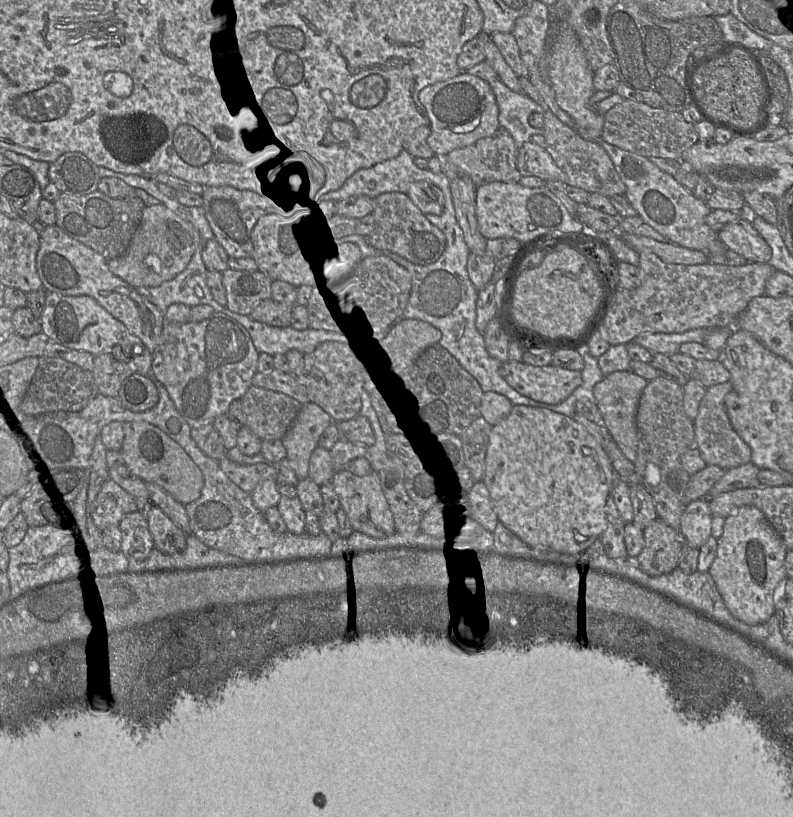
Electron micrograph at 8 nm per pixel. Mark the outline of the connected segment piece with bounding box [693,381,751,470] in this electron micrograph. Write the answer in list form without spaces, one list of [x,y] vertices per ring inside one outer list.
[[[730,381],[707,388],[699,404],[698,415],[693,420],[694,446],[707,465],[718,466],[723,470],[751,462],[750,447],[733,429],[724,406],[724,398],[731,390]]]

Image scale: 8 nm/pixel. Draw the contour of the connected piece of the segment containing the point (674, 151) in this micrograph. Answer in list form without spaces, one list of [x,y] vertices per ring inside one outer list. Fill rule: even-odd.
[[[625,99],[604,115],[602,139],[607,143],[637,155],[680,160],[682,154],[698,142],[694,125],[684,120],[680,112],[653,108],[645,102]]]

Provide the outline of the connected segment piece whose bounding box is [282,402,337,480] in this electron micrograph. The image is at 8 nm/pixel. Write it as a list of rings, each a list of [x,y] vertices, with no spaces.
[[[315,403],[302,404],[294,423],[282,438],[287,459],[298,479],[309,476],[312,452],[318,446],[322,433],[334,422],[332,417]]]

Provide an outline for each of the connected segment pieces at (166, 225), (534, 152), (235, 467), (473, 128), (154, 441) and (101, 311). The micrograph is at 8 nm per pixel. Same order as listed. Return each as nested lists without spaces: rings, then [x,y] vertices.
[[[163,203],[145,206],[128,248],[121,256],[108,260],[108,268],[134,288],[156,287],[173,279],[187,267],[200,240],[199,231]]]
[[[532,141],[518,150],[517,168],[521,176],[536,176],[544,181],[560,180],[560,169],[546,148]]]
[[[225,456],[218,464],[225,475],[247,493],[251,493],[259,482],[277,478],[277,465],[269,463],[241,465]]]
[[[461,72],[453,78],[424,87],[418,97],[429,117],[431,133],[427,143],[438,156],[472,145],[500,128],[495,94],[490,84],[477,76]]]
[[[143,421],[123,423],[121,453],[124,465],[144,482],[152,482],[167,491],[176,501],[186,505],[197,500],[204,486],[199,467],[184,449],[158,427]]]
[[[47,292],[40,322],[42,332],[65,347],[94,356],[110,352],[117,361],[127,362],[135,368],[135,373],[148,377],[152,375],[153,352],[90,296],[64,296]]]

